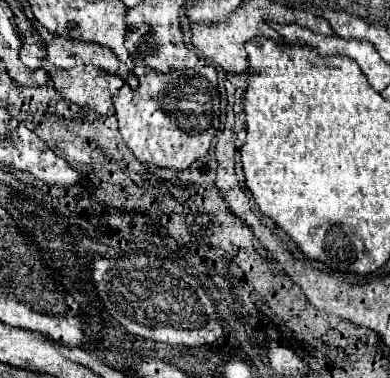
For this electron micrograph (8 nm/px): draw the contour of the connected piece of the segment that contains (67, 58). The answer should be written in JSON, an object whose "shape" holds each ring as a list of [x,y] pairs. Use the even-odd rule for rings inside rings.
{"shape":[[[33,20],[33,26],[47,42],[45,46],[47,60],[57,64],[57,68],[73,68],[77,64],[95,64],[121,78],[127,76],[127,66],[119,62],[109,48],[95,42],[81,42],[81,40],[71,40],[65,36],[51,34],[37,20]]]}

